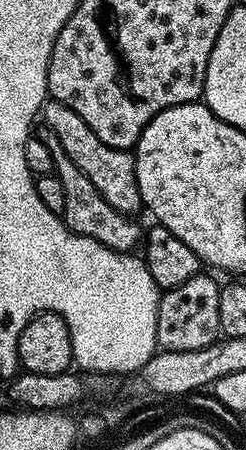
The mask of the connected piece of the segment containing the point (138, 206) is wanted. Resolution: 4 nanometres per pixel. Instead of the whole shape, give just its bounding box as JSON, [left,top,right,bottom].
[43,100,142,216]

